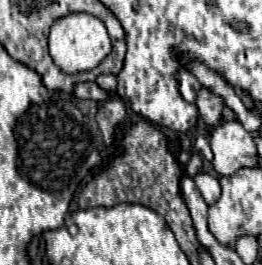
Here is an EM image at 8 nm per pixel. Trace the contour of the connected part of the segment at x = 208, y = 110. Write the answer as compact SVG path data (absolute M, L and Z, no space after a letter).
M201 87L195 99L195 105L199 109L199 119L205 125L217 125L223 119L223 109L225 109L225 101L223 97L219 97L217 93L213 93L207 87Z

